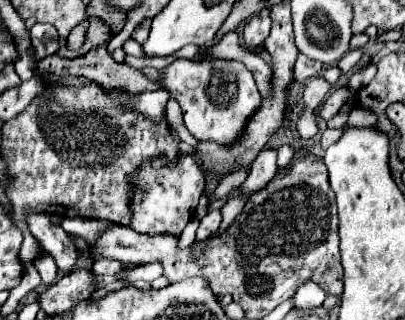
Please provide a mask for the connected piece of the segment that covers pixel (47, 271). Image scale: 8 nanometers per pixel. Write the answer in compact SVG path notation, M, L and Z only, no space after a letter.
M41 247L39 251L43 251L43 253L41 253L43 257L39 257L39 259L35 261L35 269L39 271L43 283L45 283L45 285L51 285L51 283L55 283L55 277L57 277L57 265L55 265L55 259L53 259L43 247Z

